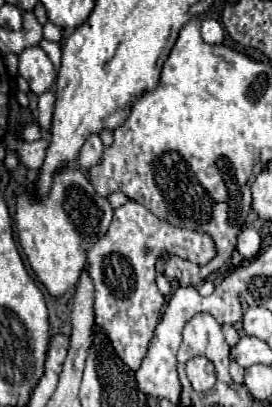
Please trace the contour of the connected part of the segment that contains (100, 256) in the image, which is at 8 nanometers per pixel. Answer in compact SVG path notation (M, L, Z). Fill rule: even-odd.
M133 200L115 208L107 234L87 250L85 270L89 270L95 286L95 322L105 330L111 346L131 370L141 366L165 302L155 286L153 272L153 264L163 250L187 258L189 262L197 262L199 266L205 266L217 254L215 242L209 234L177 228Z

